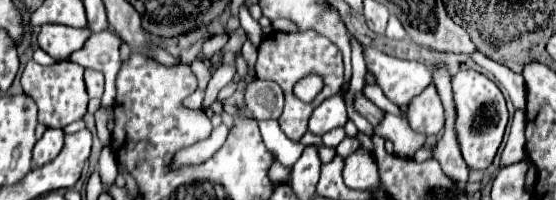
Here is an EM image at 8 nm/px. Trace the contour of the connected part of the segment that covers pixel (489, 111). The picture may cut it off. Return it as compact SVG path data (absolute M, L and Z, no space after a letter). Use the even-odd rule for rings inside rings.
M467 69L453 77L453 97L457 103L457 139L463 159L471 169L487 169L493 163L507 125L507 107L503 93L483 73Z

